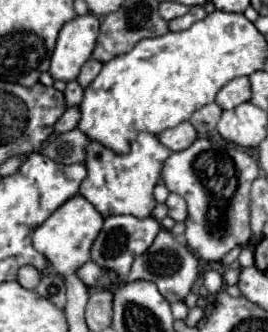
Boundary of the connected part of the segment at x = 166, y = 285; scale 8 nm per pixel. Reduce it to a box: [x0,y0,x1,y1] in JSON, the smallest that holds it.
[127,229,199,303]

